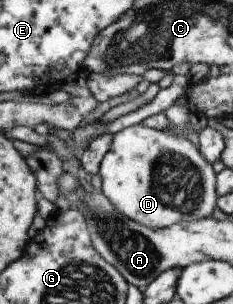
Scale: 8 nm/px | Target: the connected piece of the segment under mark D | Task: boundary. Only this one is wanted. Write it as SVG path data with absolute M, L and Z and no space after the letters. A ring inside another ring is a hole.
M141 124L122 128L112 136L106 153L100 160L98 173L100 194L118 214L147 229L158 230L172 224L209 218L216 206L215 173L211 165L198 154L198 150L184 137L166 130L153 130Z

